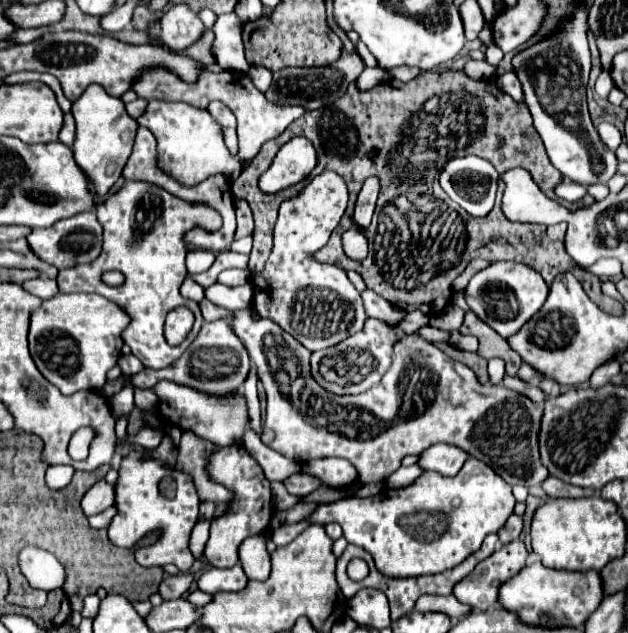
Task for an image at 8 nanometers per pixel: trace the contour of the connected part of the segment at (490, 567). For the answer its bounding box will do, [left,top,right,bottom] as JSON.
[453,540,527,610]

